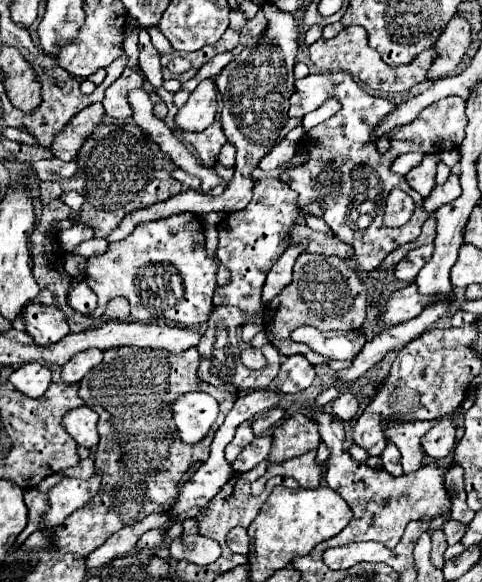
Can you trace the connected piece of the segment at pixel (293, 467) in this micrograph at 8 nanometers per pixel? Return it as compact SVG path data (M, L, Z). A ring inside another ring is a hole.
M308 451L300 457L294 457L294 459L288 459L280 465L272 465L268 467L268 471L252 483L252 489L250 489L250 495L252 497L258 497L266 485L266 481L270 477L276 477L276 475L286 475L286 477L294 477L300 487L304 489L316 489L320 485L320 479L322 479L322 473L324 473L324 463L316 463L316 451Z

